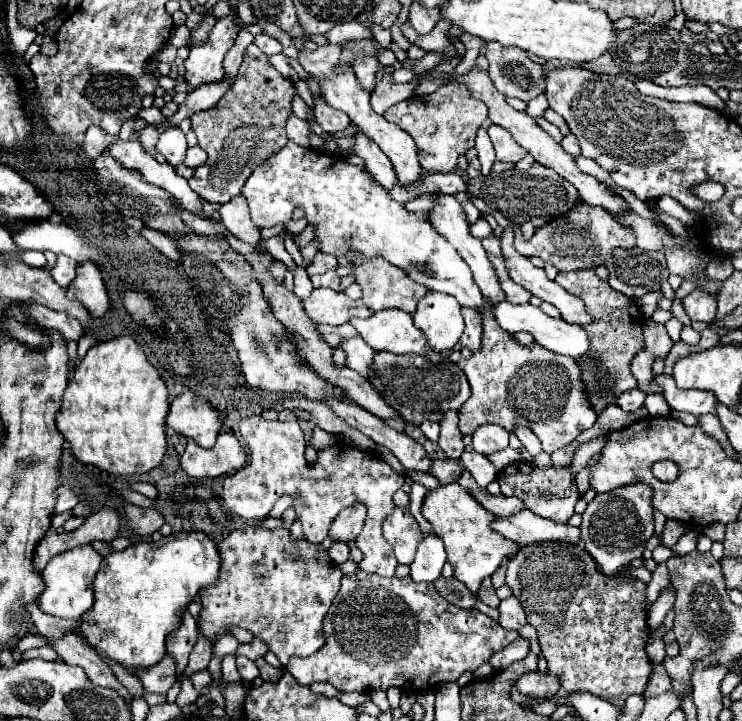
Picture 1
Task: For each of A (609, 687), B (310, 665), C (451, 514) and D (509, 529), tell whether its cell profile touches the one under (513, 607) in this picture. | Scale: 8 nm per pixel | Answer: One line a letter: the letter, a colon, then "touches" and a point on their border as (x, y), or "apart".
A: touches (521, 606)
B: touches (506, 628)
C: apart
D: apart

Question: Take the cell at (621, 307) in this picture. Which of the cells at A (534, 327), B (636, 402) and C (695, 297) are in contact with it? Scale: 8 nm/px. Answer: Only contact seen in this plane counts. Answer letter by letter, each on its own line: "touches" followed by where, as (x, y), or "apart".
A: touches (588, 342)
B: touches (623, 392)
C: apart

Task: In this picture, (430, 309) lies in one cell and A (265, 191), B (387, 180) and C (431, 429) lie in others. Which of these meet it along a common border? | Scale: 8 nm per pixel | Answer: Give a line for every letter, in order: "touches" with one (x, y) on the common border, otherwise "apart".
A: touches (448, 295)
B: apart
C: apart

